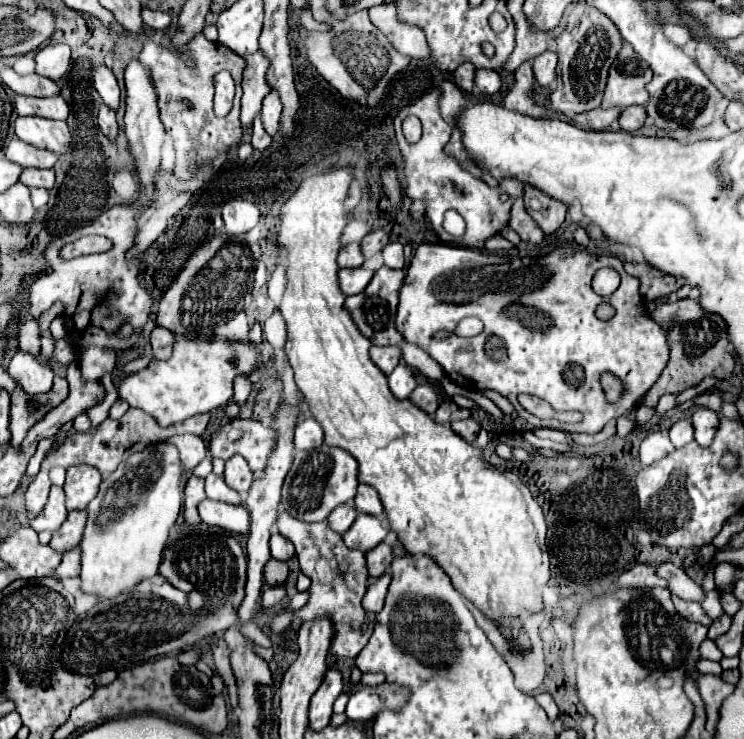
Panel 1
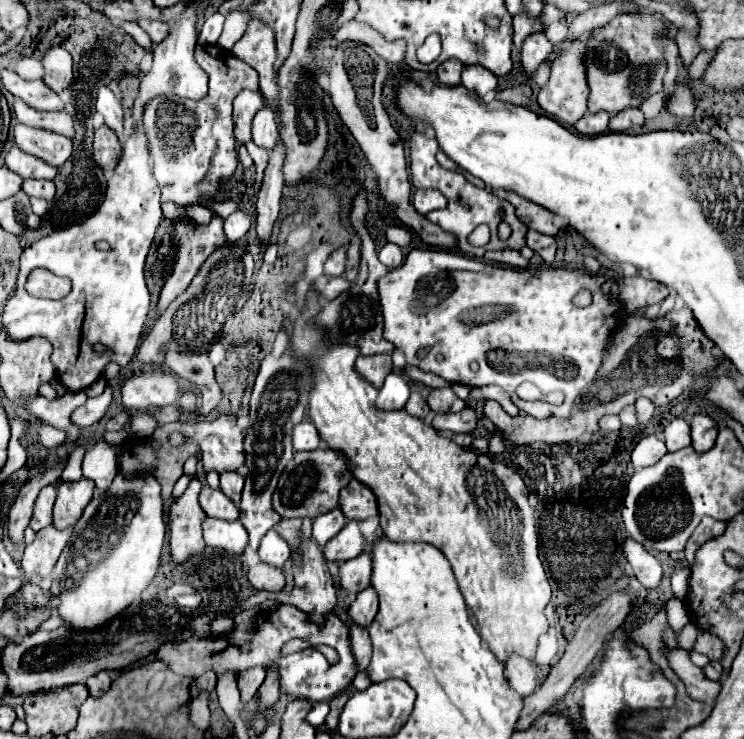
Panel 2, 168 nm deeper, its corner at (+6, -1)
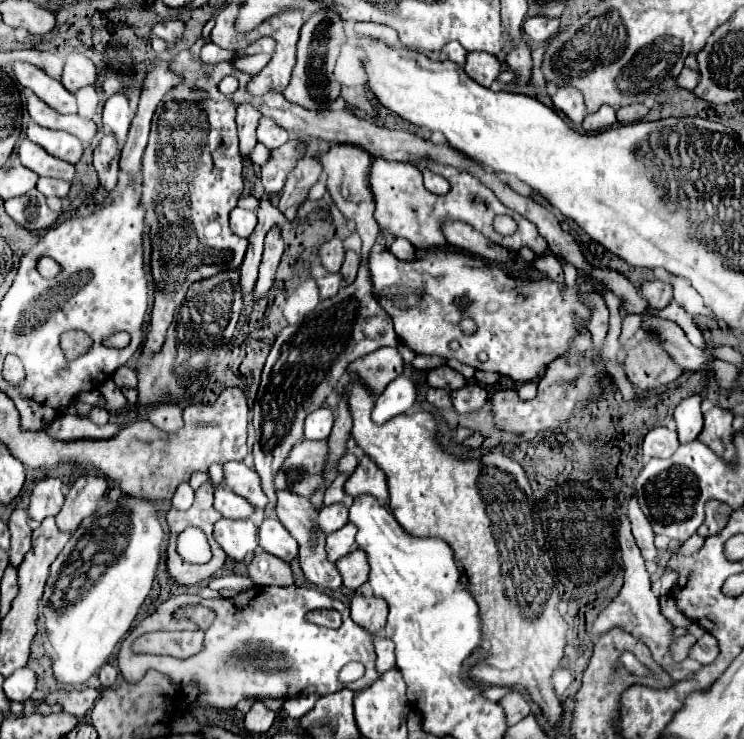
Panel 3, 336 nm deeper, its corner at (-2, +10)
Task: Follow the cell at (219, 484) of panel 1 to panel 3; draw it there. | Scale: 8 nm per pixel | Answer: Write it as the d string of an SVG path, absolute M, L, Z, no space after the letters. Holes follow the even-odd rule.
M218 487L214 493L214 507L230 519L248 519L254 513L254 507L236 493L230 493L226 487Z

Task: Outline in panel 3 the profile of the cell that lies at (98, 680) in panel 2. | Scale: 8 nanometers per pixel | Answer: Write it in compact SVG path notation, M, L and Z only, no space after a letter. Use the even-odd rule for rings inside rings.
M110 663L102 665L102 669L98 671L98 679L100 679L102 687L110 687L110 685L114 685L116 677L118 677L118 669L116 669L116 667L112 667Z

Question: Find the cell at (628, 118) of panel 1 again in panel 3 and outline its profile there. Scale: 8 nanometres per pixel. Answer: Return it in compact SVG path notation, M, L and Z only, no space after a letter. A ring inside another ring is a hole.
M626 105L622 109L616 111L616 117L618 117L618 123L636 123L636 121L642 121L646 115L648 115L648 107L646 105Z

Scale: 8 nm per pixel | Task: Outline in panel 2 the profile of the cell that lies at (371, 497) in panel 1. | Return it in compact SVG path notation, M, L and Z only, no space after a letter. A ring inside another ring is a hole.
M350 480L350 484L342 488L338 502L340 502L340 510L350 520L366 520L378 514L374 492L358 480Z

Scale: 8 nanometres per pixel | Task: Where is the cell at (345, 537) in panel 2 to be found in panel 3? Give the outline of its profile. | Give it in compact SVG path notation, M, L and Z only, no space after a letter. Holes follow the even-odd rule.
M346 523L346 527L338 529L336 533L330 533L326 537L326 553L328 559L332 563L336 563L338 559L346 557L356 545L354 545L354 537L356 537L356 529L352 523Z

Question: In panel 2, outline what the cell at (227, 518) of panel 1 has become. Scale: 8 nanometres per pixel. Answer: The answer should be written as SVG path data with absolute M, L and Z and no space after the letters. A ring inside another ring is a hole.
M206 518L204 520L204 542L206 546L220 548L228 554L242 554L248 544L248 532L242 526L242 522L228 522L218 518Z

